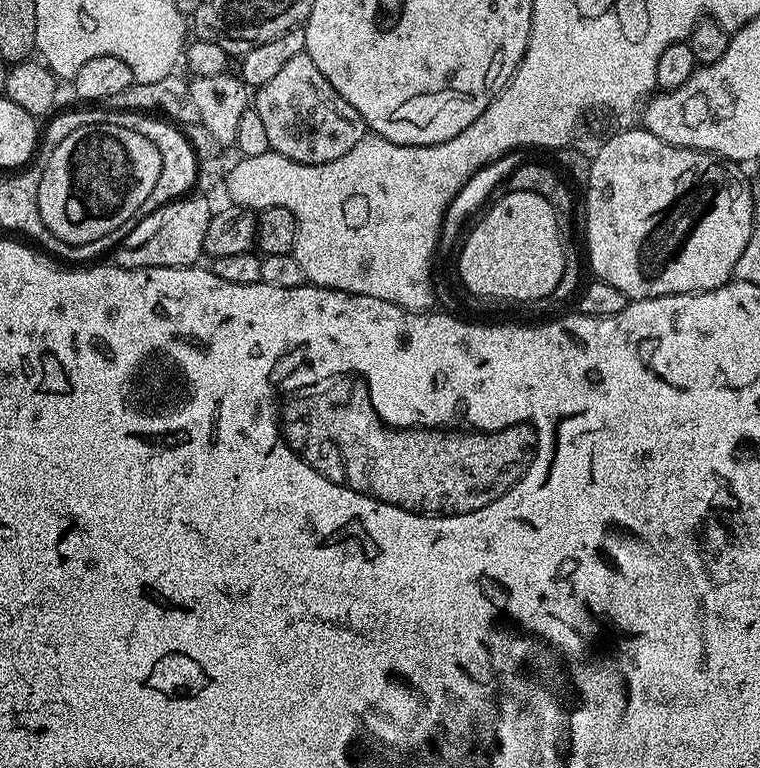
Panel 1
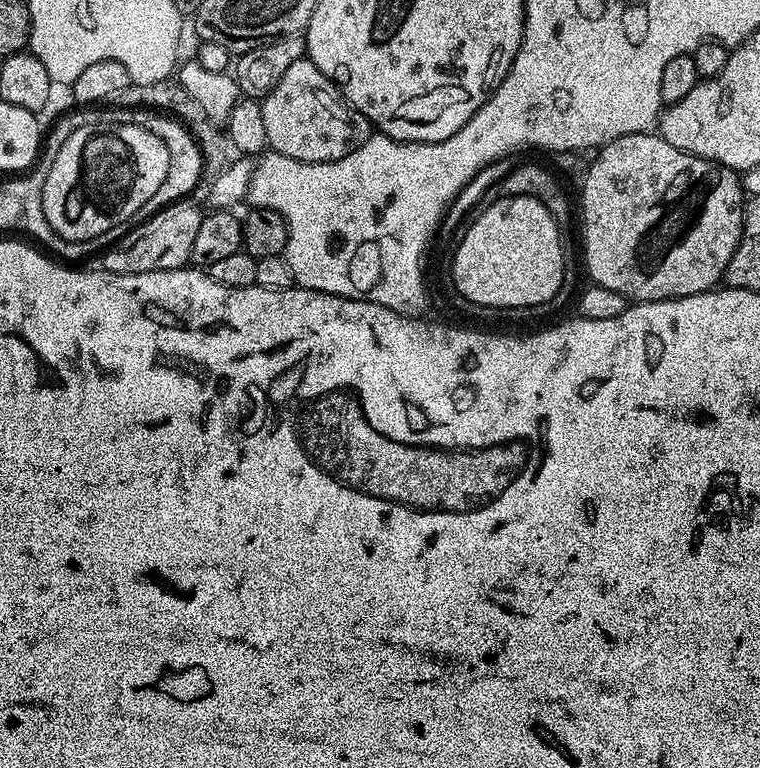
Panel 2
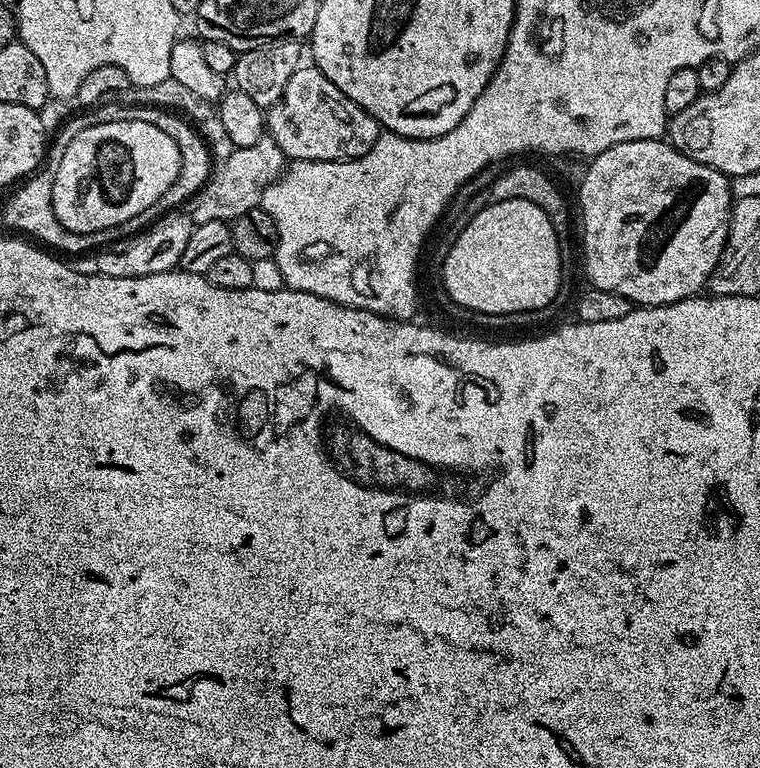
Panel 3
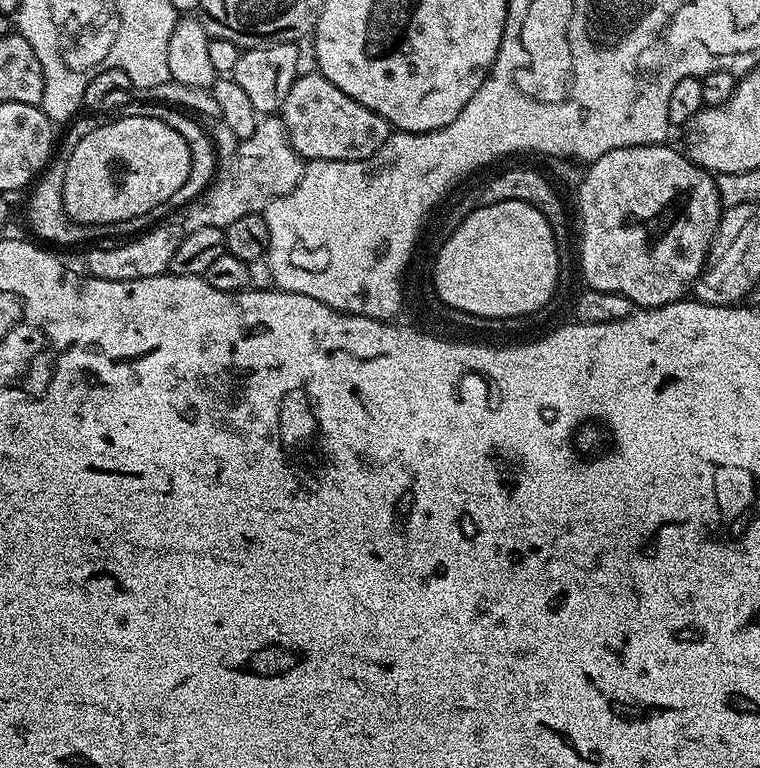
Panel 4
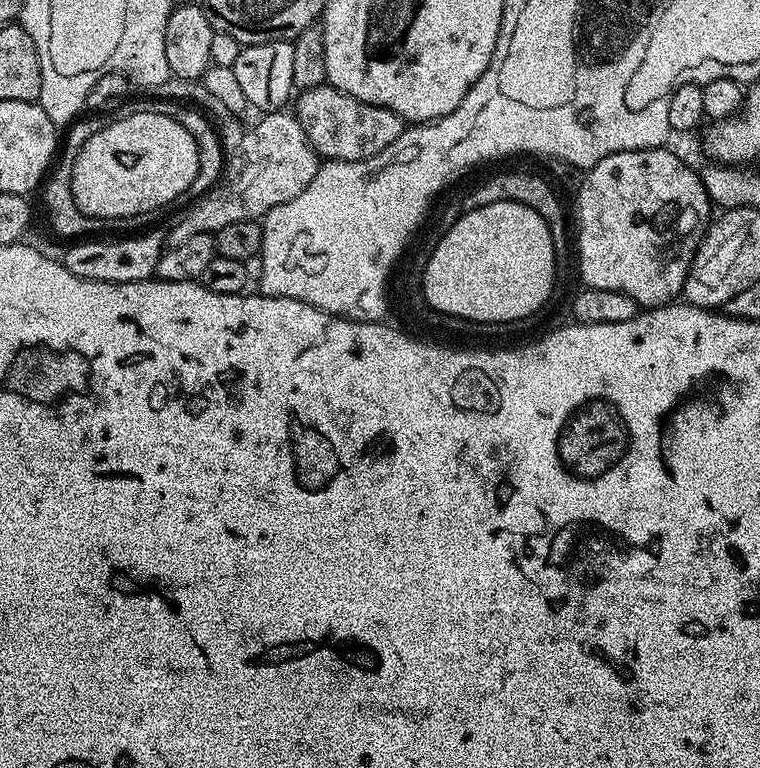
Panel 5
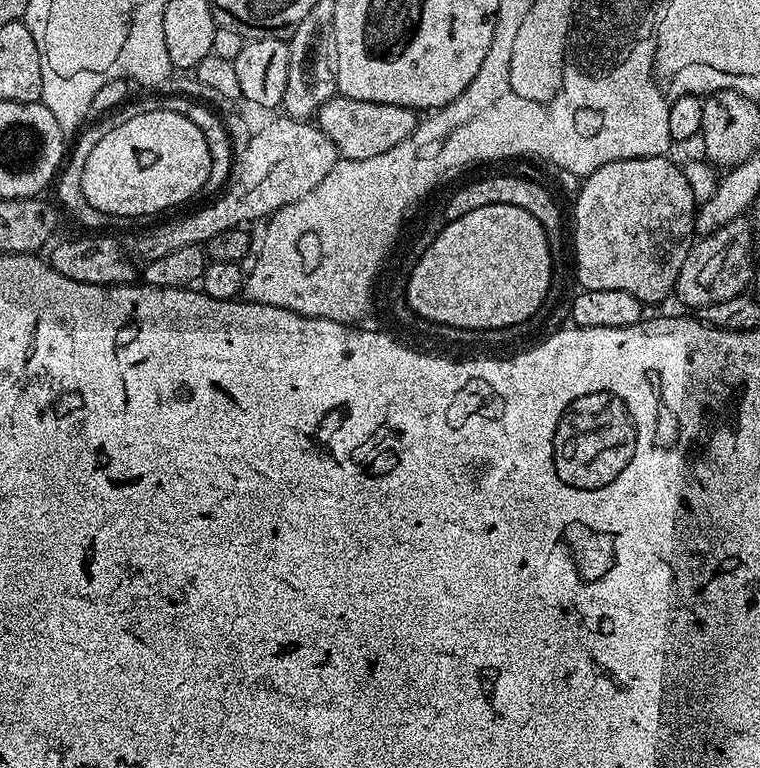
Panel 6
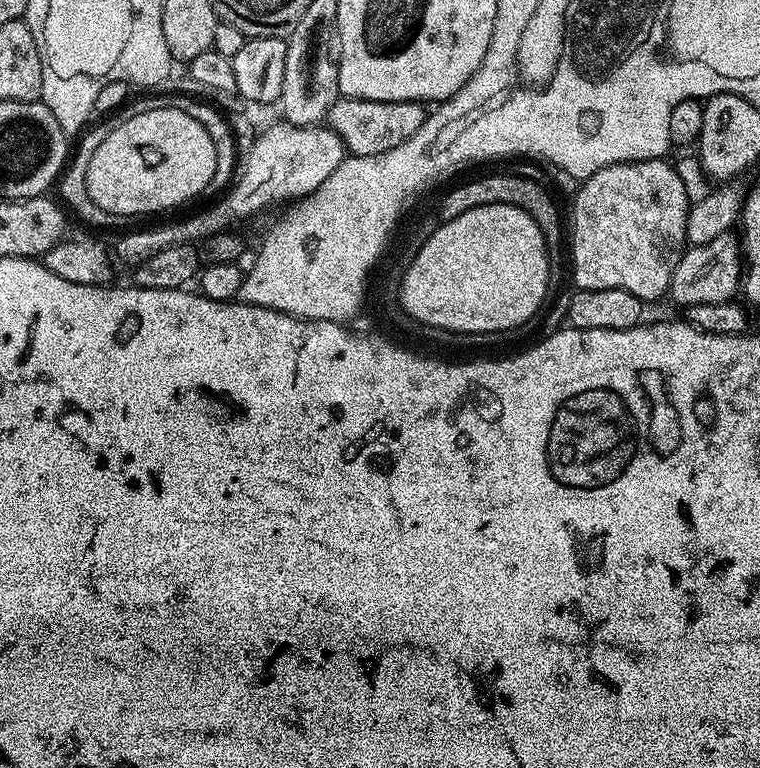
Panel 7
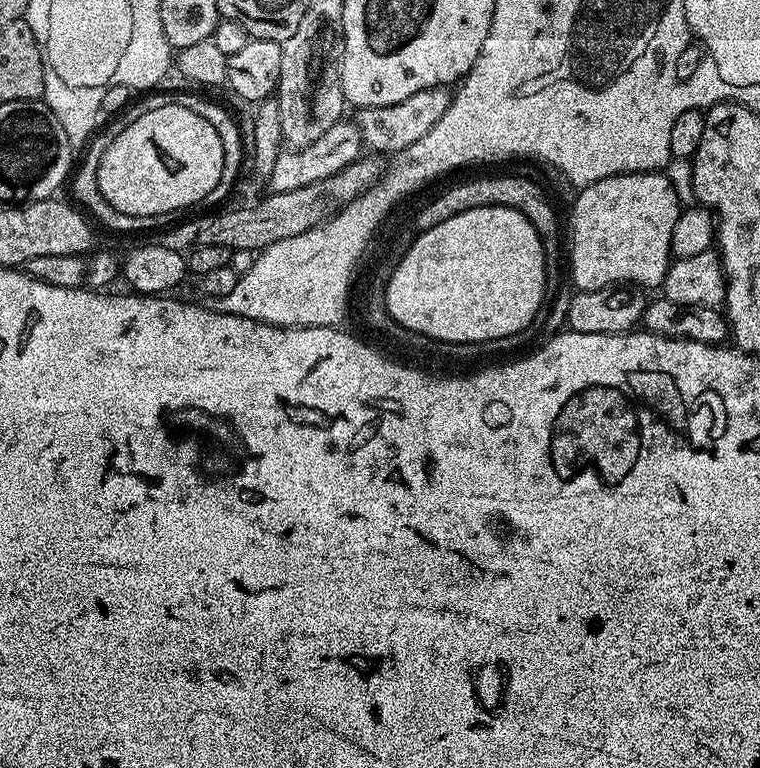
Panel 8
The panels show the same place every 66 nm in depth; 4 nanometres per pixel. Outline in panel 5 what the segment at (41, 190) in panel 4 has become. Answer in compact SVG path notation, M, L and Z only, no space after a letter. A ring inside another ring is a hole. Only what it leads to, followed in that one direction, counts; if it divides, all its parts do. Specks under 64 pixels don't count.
M100 114L88 115L77 119L75 123L67 129L67 132L69 131L68 137L66 137L65 140L63 137L62 151L59 153L54 167L47 173L46 179L42 184L42 193L44 192L44 212L48 215L48 224L58 235L65 236L65 241L68 242L75 241L77 238L96 238L101 234L128 234L133 230L139 229L141 227L139 224L142 224L141 217L139 216L130 216L123 220L99 220L93 216L82 214L74 202L74 198L72 197L72 161L78 158L78 154L82 150L84 143L94 134L98 134L98 130L102 130L106 123L105 117L102 118L98 116Z

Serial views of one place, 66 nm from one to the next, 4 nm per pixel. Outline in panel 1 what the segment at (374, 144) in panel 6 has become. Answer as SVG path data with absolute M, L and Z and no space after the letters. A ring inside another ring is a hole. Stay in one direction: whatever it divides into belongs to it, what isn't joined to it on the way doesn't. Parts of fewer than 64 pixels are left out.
M305 51L294 54L294 58L290 58L290 62L286 62L286 66L282 66L282 70L278 70L278 74L266 82L266 86L255 89L254 106L262 117L266 135L270 137L271 151L299 164L334 162L334 158L342 158L342 154L354 150L354 146L358 146L366 135L362 114L358 114L358 110L354 110L354 106L350 106L350 102L346 102L346 98L342 98L342 94L338 94L330 82L326 82L326 74L314 66L314 58L310 58Z

